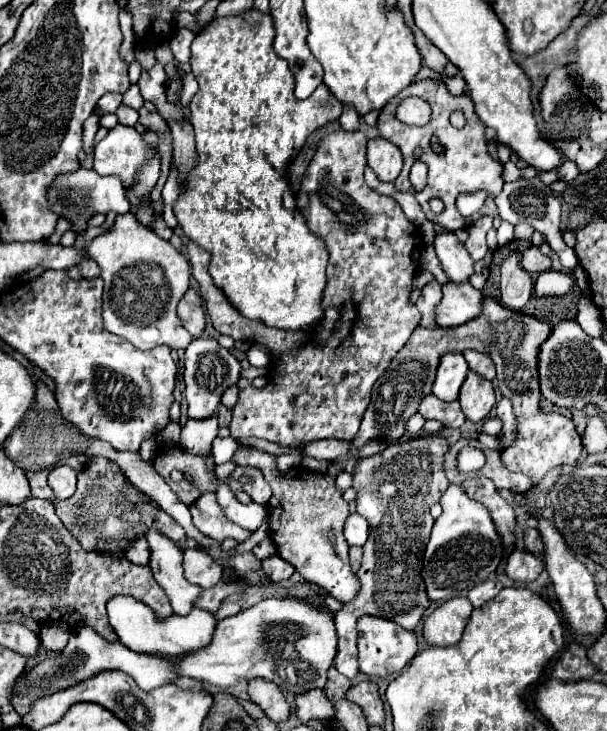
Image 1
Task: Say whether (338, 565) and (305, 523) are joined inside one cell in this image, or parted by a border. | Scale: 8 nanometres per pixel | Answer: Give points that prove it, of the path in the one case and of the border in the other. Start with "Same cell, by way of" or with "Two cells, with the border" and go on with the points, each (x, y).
Same cell, by way of (312, 550)

